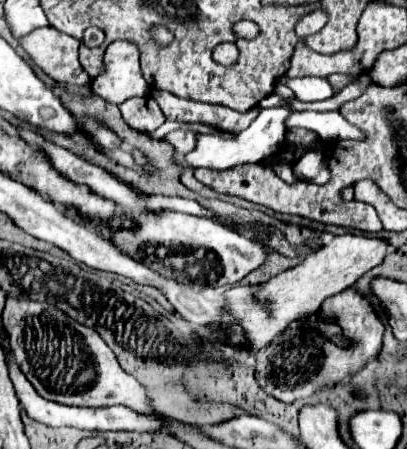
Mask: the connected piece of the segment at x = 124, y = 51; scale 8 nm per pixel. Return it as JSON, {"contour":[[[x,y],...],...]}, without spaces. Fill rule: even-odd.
{"contour":[[[112,42],[110,48],[106,48],[106,70],[92,80],[92,92],[112,104],[122,104],[134,96],[146,96],[150,88],[140,72],[138,56],[138,48],[132,42]]]}

